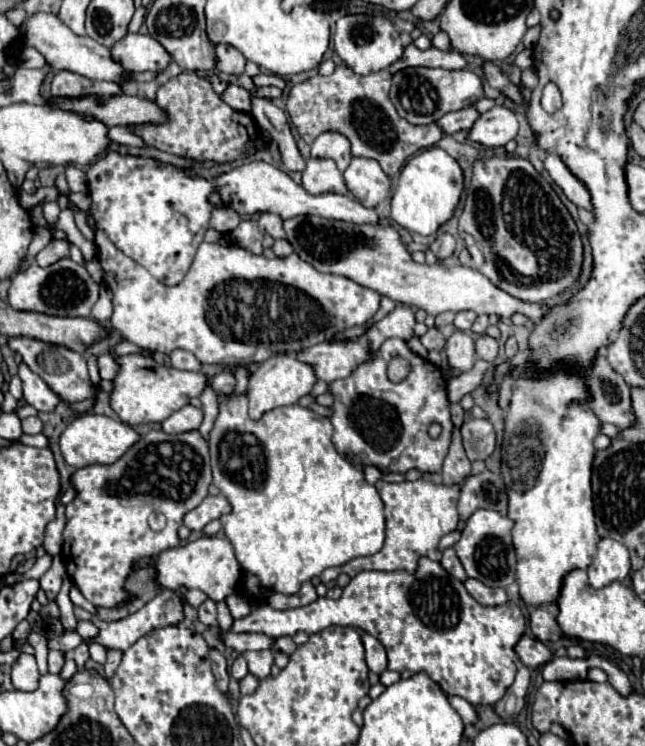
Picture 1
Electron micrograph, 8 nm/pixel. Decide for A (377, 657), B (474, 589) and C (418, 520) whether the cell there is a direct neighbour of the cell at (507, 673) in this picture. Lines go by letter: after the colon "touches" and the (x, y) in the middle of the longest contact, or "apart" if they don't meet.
A: touches (381, 644)
B: touches (479, 602)
C: touches (399, 570)

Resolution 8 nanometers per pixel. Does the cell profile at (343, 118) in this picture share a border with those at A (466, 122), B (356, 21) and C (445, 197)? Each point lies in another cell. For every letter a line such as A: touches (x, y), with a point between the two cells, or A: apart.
A: touches (441, 127)
B: touches (361, 74)
C: touches (412, 155)

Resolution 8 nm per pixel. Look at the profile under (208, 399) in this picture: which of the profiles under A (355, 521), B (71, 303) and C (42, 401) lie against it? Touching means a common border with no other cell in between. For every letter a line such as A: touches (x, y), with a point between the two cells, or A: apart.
A: touches (216, 418)
B: apart
C: apart

